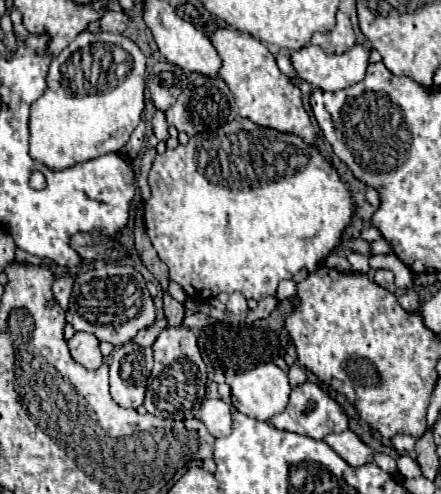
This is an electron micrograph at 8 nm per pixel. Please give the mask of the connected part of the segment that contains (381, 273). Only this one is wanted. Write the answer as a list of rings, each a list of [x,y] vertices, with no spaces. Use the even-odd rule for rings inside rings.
[[[376,270],[374,282],[380,284],[382,288],[386,288],[388,292],[396,292],[396,286],[394,286],[394,274],[392,274],[390,270]]]

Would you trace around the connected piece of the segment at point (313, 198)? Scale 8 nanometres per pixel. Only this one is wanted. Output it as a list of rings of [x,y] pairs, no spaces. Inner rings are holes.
[[[234,120],[226,126],[220,128],[220,134],[214,132],[214,138],[202,138],[202,136],[194,136],[190,138],[190,142],[186,146],[178,146],[174,150],[166,150],[164,154],[158,154],[152,162],[152,170],[148,174],[148,184],[152,190],[150,200],[144,206],[144,224],[146,224],[146,232],[148,238],[154,246],[154,250],[158,252],[160,260],[168,266],[170,270],[170,280],[178,282],[184,292],[194,298],[194,300],[206,300],[212,298],[220,292],[242,292],[246,298],[252,298],[256,302],[264,300],[266,296],[276,296],[278,284],[282,280],[290,280],[298,270],[308,270],[314,272],[322,260],[342,242],[342,234],[346,230],[346,226],[350,224],[350,218],[354,214],[354,200],[352,200],[352,192],[348,188],[348,184],[340,178],[340,174],[336,172],[336,168],[322,156],[322,152],[318,150],[316,144],[306,144],[300,136],[296,134],[284,134],[272,128],[264,128],[258,126],[254,122],[250,122],[250,126],[246,126],[244,120]]]

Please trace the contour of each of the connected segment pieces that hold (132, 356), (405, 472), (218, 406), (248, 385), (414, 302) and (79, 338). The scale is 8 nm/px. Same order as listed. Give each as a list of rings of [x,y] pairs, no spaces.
[[[128,344],[112,352],[110,394],[118,406],[134,408],[134,410],[142,406],[150,366],[152,366],[150,348]]]
[[[404,454],[404,456],[398,458],[398,472],[404,478],[418,478],[418,476],[422,476],[422,470],[420,470],[418,462],[412,460],[408,454]]]
[[[204,400],[200,410],[200,420],[206,424],[212,436],[222,438],[230,434],[232,418],[230,418],[230,406],[222,400]]]
[[[274,362],[236,374],[230,386],[236,410],[256,420],[270,420],[288,404],[288,374]]]
[[[406,290],[398,296],[398,304],[404,308],[404,310],[416,310],[420,306],[420,300],[418,300],[418,294],[416,290]]]
[[[76,332],[70,340],[70,354],[76,362],[80,362],[88,370],[98,370],[102,366],[102,352],[98,346],[98,338],[94,334]]]

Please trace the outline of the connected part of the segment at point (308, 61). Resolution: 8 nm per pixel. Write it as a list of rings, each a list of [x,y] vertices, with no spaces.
[[[356,44],[354,48],[350,48],[348,52],[344,52],[340,56],[338,54],[330,56],[320,46],[304,46],[302,50],[296,50],[290,54],[290,62],[292,62],[296,74],[302,80],[306,80],[310,86],[322,88],[328,92],[336,92],[336,90],[348,88],[348,86],[352,86],[364,78],[364,72],[368,66],[368,50],[360,44]]]

